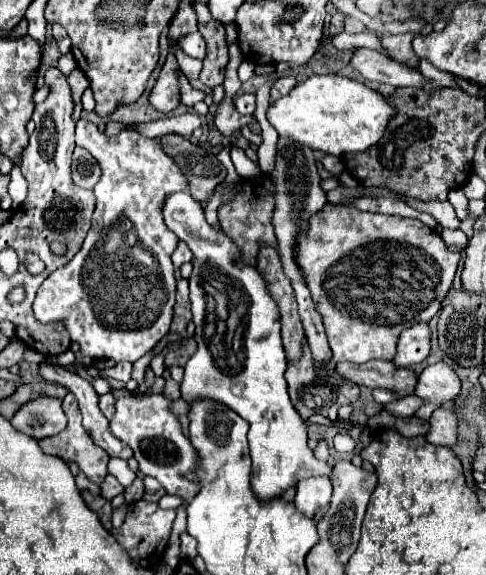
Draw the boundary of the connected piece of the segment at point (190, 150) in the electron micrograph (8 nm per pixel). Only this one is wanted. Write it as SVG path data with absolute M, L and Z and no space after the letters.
M167 133L161 137L161 147L167 155L173 157L181 173L189 181L189 193L199 203L205 203L213 189L223 183L225 167L213 153L207 153L203 147L191 143L183 135Z

